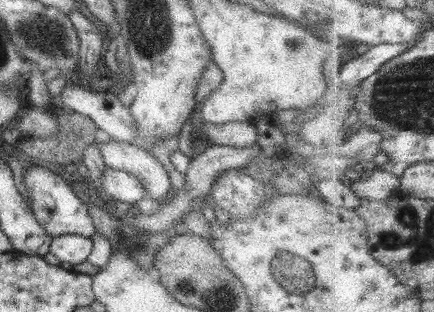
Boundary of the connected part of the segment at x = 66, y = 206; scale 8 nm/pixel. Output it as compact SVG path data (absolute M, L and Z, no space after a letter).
M30 167L22 177L24 191L33 218L41 225L50 237L59 235L81 235L90 237L95 232L91 217L88 215L87 207L80 201L72 191L71 185L58 175L52 173L45 167Z

